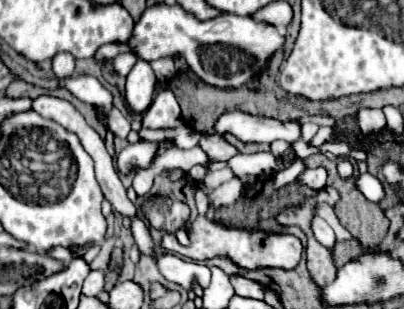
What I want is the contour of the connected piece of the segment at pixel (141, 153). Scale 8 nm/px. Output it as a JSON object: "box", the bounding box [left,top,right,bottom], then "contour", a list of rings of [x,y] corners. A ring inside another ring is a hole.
{"box":[115,140,158,174],"contour":[[[146,140],[130,144],[115,157],[118,162],[118,170],[122,174],[126,174],[132,166],[148,168],[152,164],[152,158],[154,158],[154,152],[158,146],[156,142],[146,142]]]}

